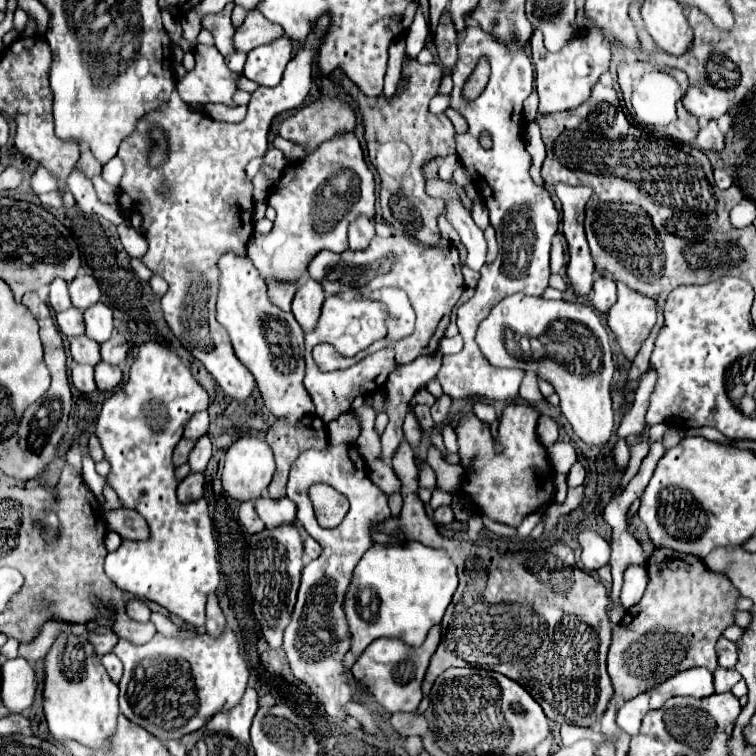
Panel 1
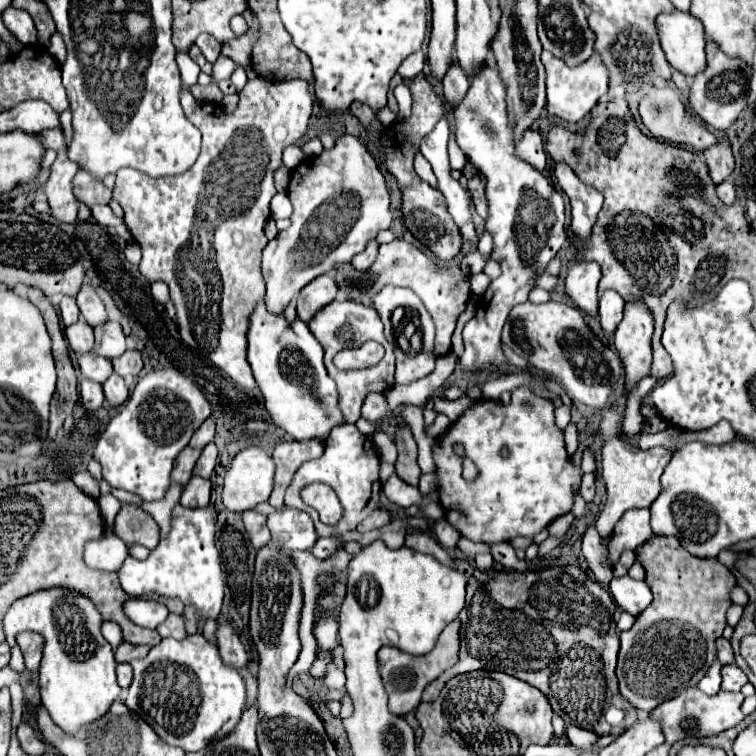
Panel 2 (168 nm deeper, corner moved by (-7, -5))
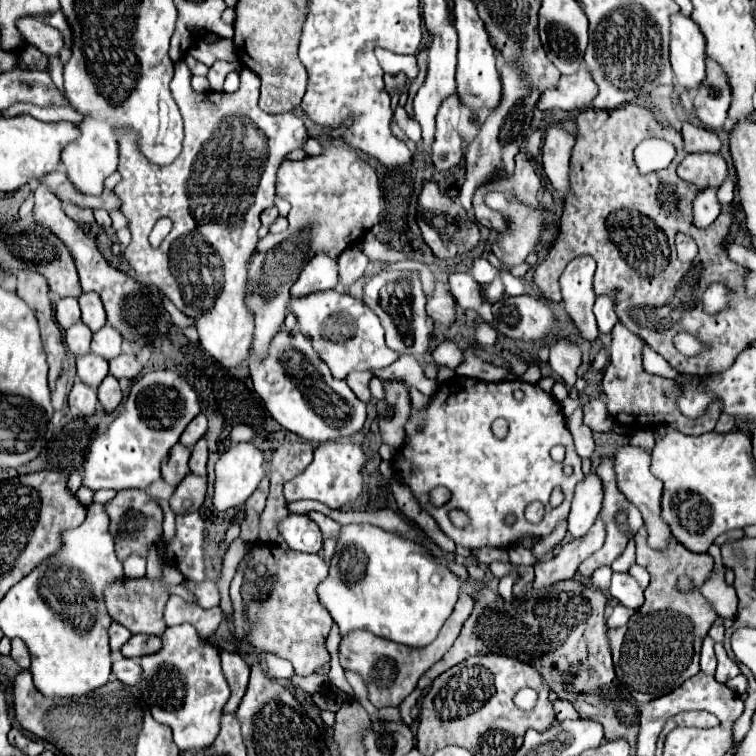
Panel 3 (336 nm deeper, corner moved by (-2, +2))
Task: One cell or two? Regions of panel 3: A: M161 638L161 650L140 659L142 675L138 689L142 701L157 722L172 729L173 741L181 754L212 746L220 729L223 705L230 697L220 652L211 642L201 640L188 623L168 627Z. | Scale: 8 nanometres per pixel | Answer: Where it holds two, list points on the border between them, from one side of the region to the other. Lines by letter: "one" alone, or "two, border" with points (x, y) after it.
A: one

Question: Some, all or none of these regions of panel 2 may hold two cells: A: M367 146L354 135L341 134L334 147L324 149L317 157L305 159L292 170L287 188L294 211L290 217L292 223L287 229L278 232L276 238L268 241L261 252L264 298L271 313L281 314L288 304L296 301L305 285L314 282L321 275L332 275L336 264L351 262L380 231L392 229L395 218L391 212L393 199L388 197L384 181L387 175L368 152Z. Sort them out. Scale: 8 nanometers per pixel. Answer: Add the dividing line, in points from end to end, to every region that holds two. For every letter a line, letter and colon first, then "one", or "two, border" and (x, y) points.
A: one

